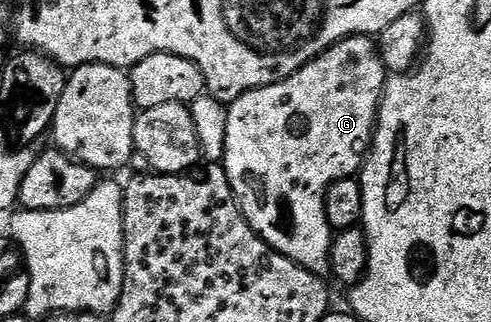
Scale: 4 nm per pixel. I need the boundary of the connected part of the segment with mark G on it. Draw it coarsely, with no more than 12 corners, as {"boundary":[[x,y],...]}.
{"boundary":[[352,35],[230,104],[246,221],[321,277],[384,97]]}

